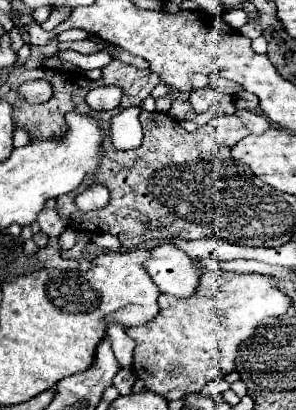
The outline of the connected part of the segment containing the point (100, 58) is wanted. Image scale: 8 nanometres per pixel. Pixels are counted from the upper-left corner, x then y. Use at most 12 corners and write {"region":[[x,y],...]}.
{"region":[[110,49],[80,55],[58,51],[62,61],[80,69],[102,69],[114,59]]}

